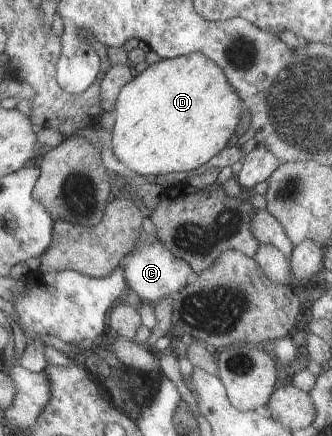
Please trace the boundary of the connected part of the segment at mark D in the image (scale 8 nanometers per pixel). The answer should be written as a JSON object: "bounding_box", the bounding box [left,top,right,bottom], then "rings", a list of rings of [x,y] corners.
{"bounding_box":[111,53,246,175],"rings":[[[194,53],[151,64],[119,92],[113,111],[115,124],[111,145],[114,156],[139,175],[189,173],[204,166],[227,146],[234,144],[237,123],[246,103],[233,89],[222,69],[205,55]]]}

